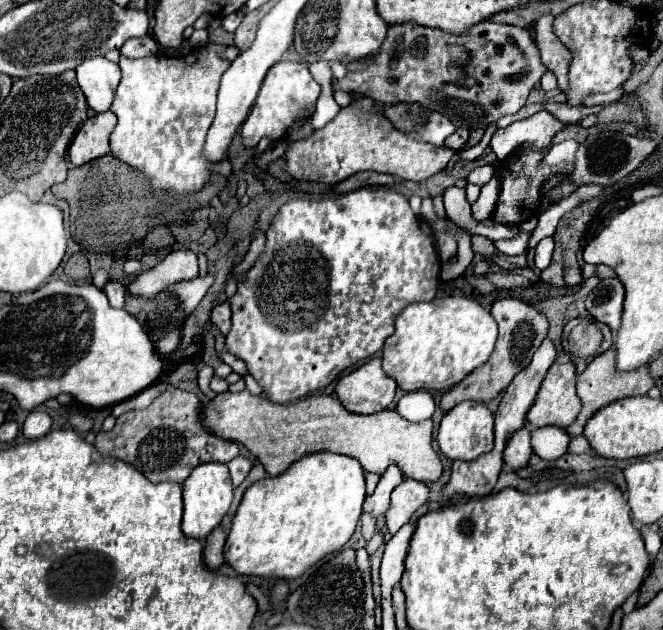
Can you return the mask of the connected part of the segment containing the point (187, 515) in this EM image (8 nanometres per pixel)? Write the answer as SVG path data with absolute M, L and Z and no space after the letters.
M206 462L194 468L194 472L184 482L184 518L182 518L182 532L190 538L204 540L212 528L220 524L224 514L232 504L232 480L228 474L228 466L222 462Z

